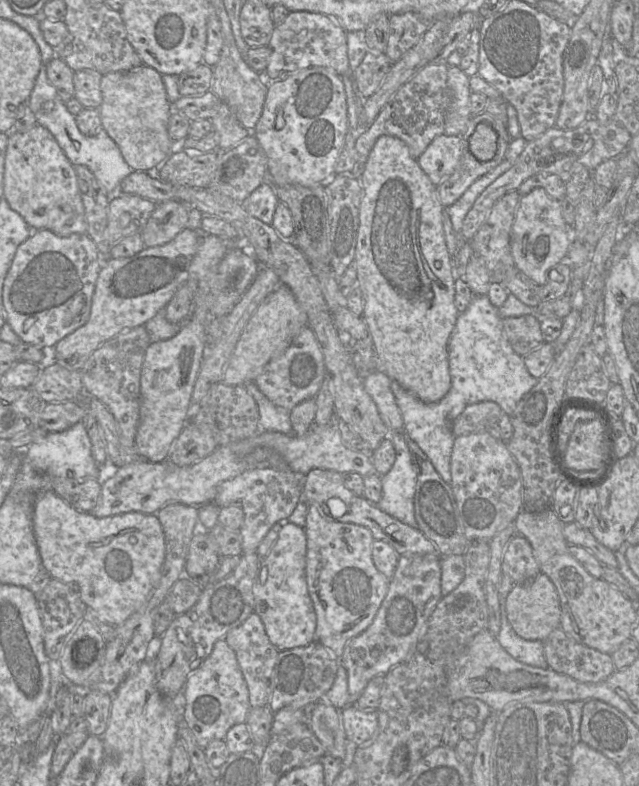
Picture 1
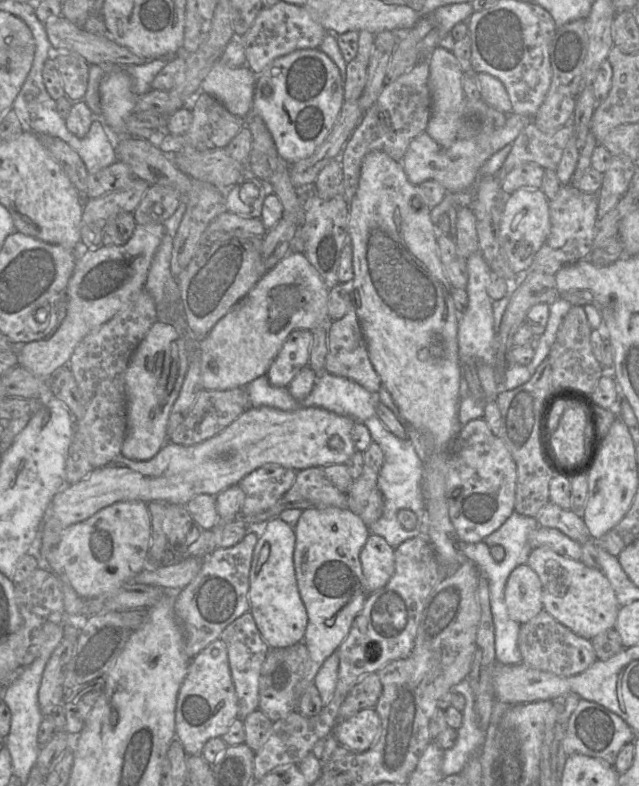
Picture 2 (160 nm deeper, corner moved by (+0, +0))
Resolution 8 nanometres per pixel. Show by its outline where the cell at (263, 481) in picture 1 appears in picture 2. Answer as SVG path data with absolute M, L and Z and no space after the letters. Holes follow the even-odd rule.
M265 464L242 478L239 485L245 493L245 500L241 508L241 518L249 518L275 505L293 485L296 473L294 469L278 464Z

